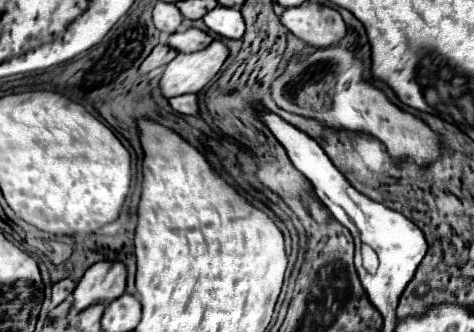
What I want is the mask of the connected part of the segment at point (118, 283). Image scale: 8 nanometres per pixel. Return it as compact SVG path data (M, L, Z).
M96 263L92 265L80 283L76 285L74 297L74 311L80 313L96 303L108 305L110 301L118 299L126 289L126 267L122 263Z

